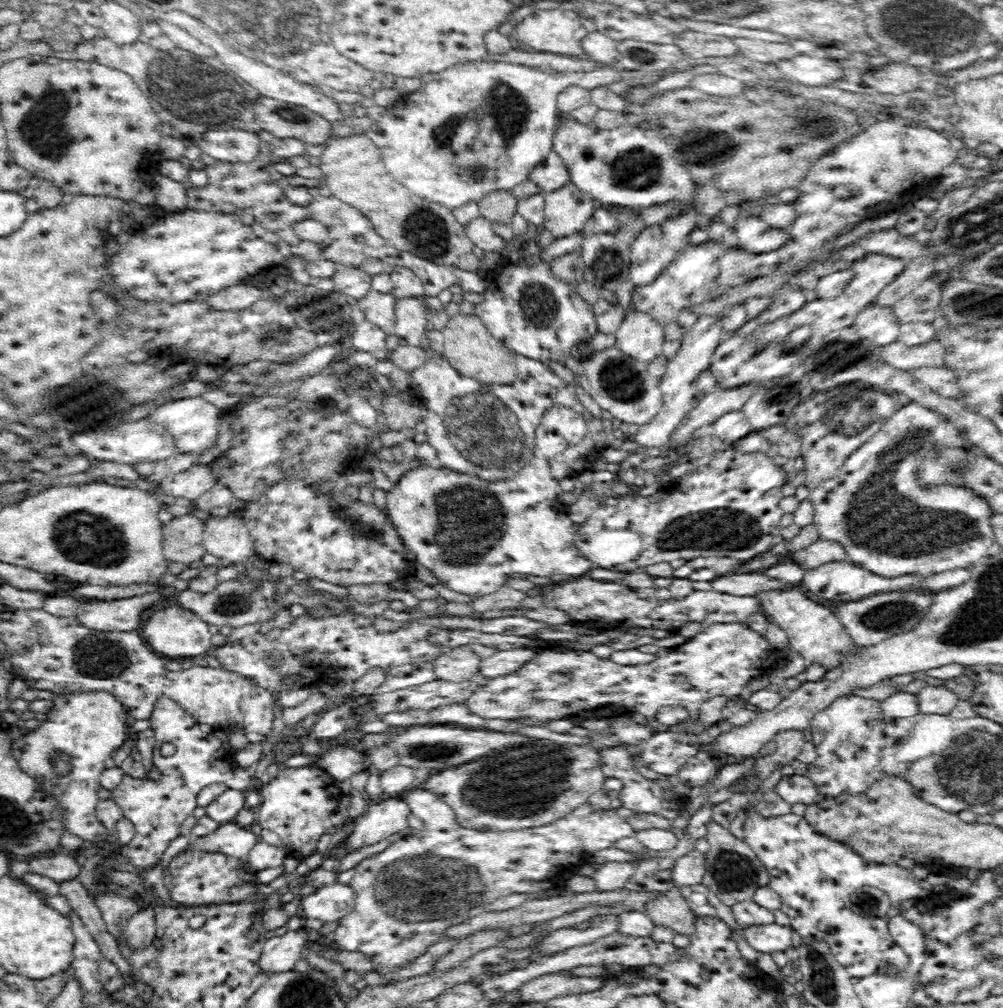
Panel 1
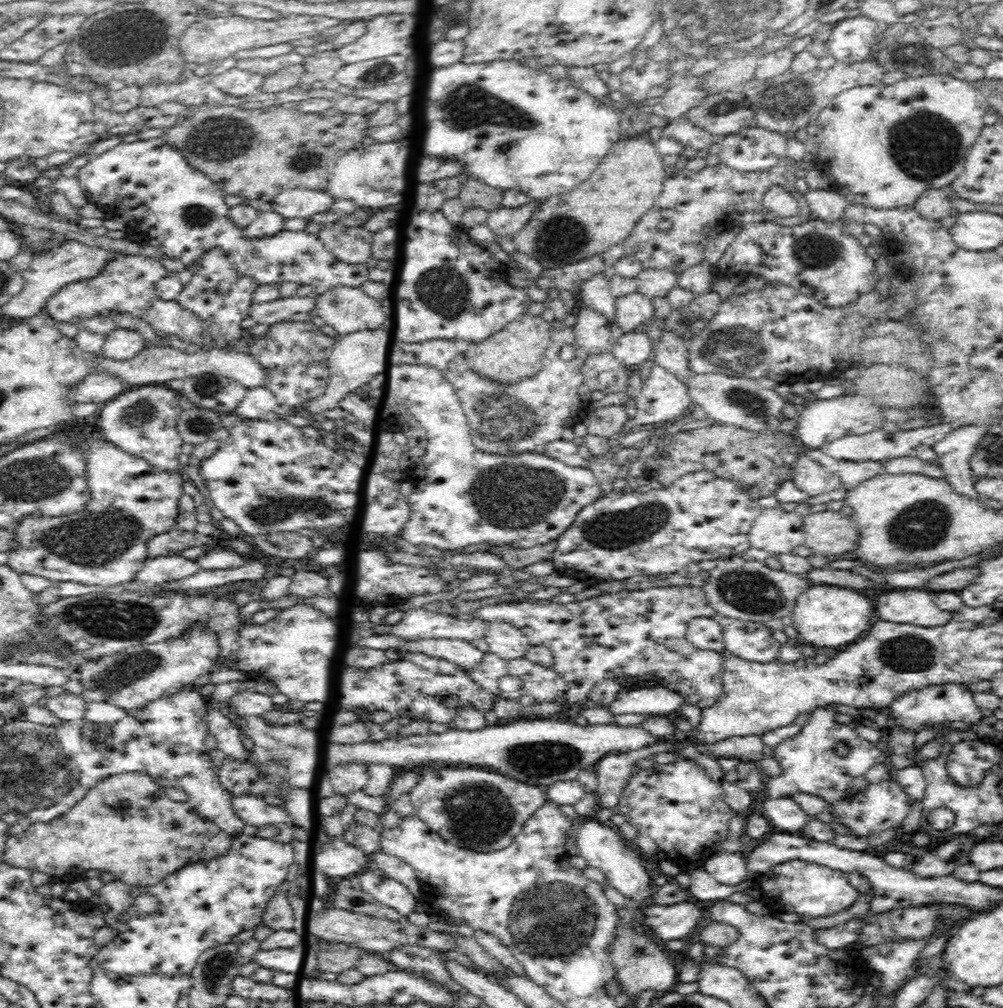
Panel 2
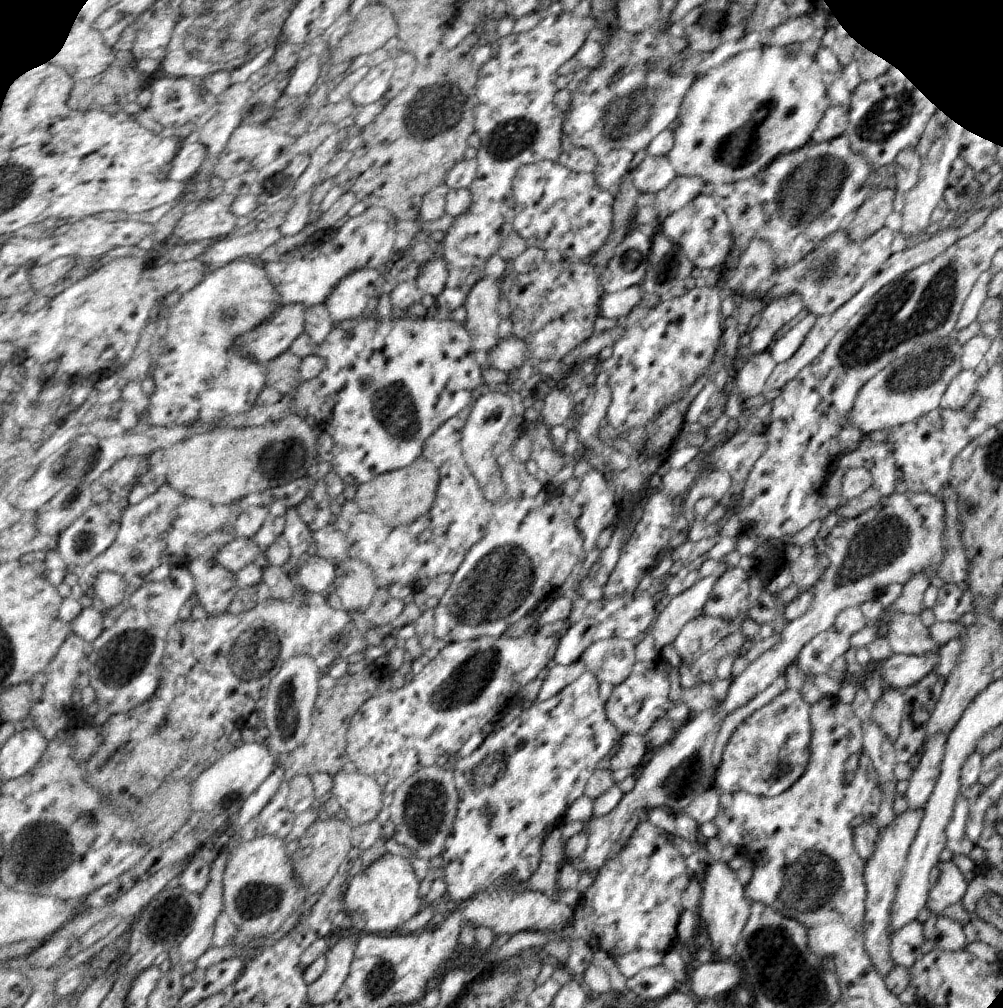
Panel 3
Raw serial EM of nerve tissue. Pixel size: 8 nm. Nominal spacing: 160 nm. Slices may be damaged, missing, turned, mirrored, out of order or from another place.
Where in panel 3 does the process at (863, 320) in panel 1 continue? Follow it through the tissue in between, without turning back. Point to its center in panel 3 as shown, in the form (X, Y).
(655, 173)

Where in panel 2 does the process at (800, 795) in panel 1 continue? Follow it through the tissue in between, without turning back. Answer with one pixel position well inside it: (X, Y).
(252, 811)

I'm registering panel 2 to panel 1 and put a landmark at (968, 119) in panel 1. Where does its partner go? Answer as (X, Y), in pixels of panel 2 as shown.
(82, 130)

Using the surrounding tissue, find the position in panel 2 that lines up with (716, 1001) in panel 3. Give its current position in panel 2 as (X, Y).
(703, 930)

